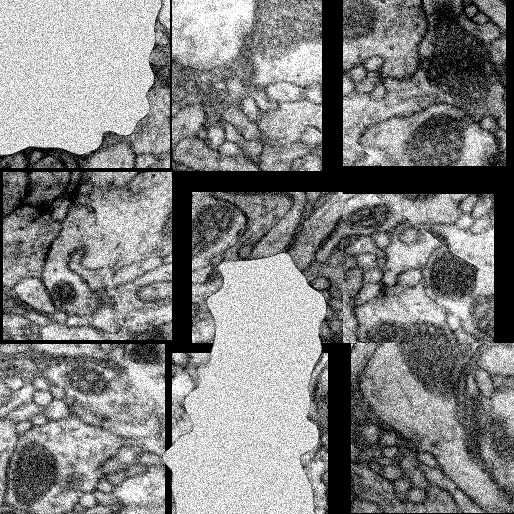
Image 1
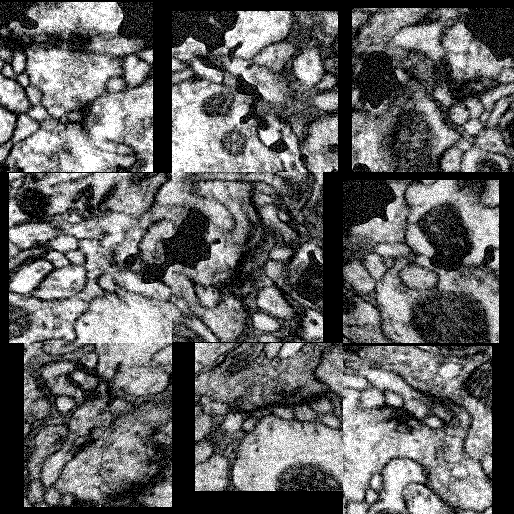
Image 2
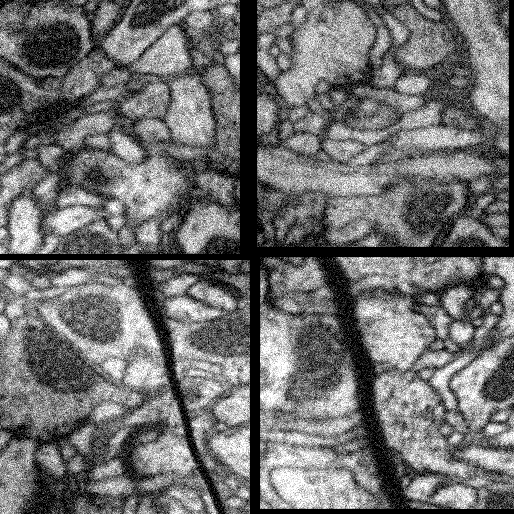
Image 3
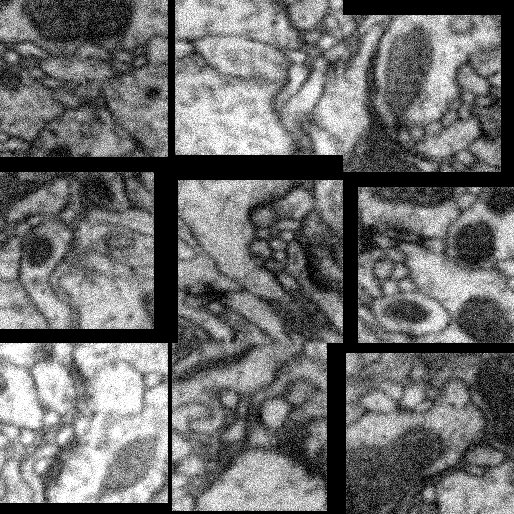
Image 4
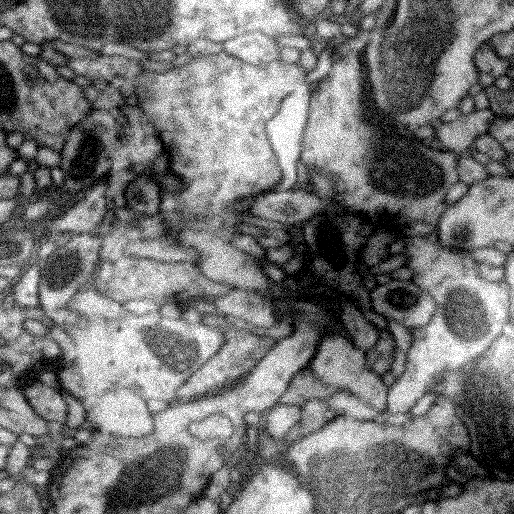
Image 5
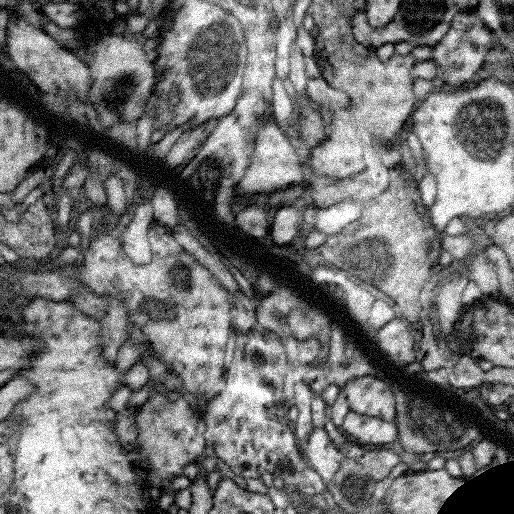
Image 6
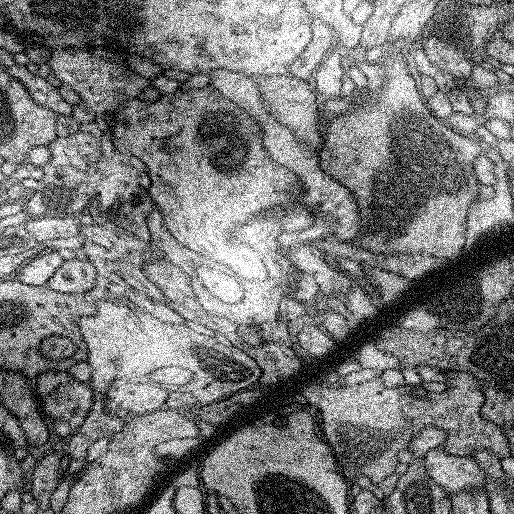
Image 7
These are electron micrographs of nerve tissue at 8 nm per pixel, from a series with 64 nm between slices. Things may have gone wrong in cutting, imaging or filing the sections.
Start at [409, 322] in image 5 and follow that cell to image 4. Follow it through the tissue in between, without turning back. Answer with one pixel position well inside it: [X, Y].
[410, 313]

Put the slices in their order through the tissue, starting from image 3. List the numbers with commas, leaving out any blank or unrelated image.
3, 6, 2, 7, 1, 4, 5

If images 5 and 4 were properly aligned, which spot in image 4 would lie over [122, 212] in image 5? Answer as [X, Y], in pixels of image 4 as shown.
[92, 203]

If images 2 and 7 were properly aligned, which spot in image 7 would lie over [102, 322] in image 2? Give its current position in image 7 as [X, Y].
[114, 331]

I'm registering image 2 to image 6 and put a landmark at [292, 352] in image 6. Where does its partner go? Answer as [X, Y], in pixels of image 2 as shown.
[132, 223]

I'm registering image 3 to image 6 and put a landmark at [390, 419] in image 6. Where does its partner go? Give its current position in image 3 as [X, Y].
[218, 313]

